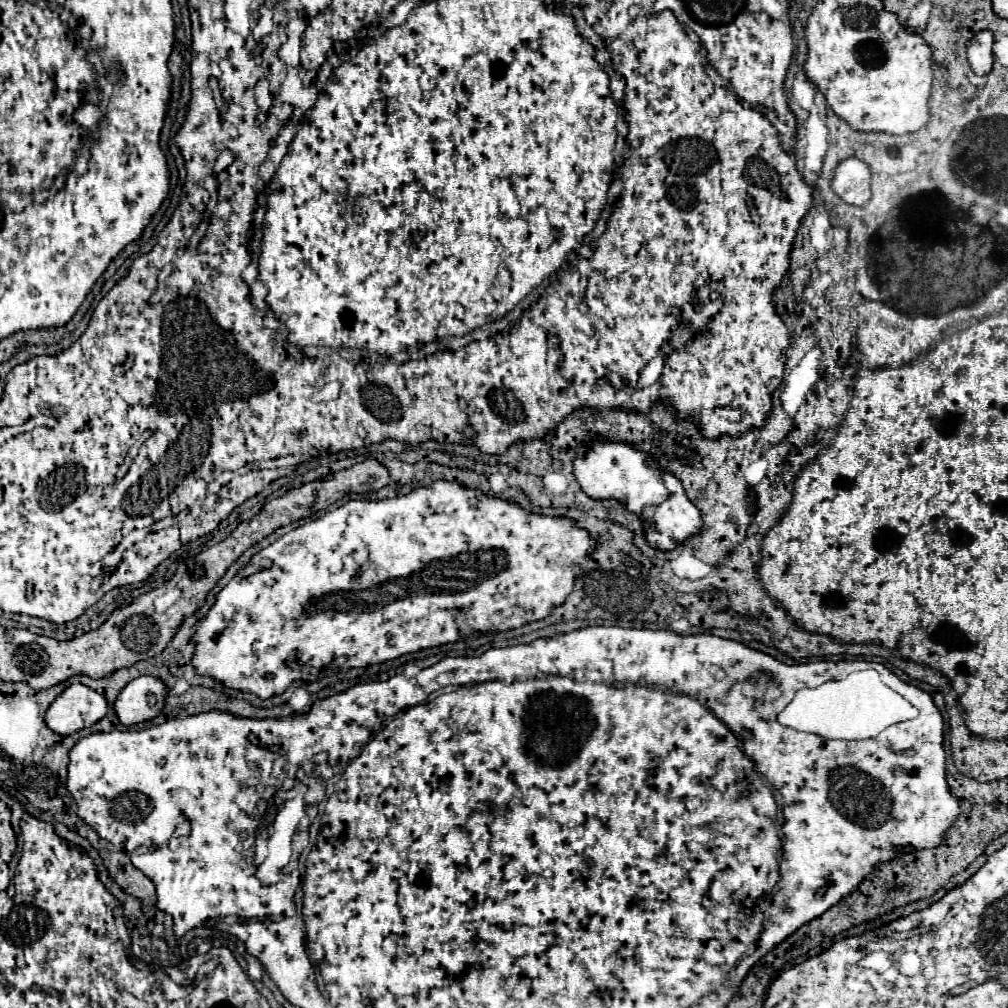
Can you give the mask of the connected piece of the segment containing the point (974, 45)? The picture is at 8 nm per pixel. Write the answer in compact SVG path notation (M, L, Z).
M983 30L979 32L967 48L967 58L975 74L989 74L993 68L993 32Z

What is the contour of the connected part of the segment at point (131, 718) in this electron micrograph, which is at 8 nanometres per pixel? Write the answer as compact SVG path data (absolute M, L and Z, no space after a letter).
M139 676L129 682L115 704L117 718L131 726L145 720L153 720L163 712L167 698L167 686L155 676Z

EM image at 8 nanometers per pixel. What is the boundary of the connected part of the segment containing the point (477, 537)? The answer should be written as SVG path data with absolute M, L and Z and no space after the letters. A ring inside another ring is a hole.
M445 480L433 482L431 488L417 488L407 496L389 498L381 502L349 500L347 504L323 514L321 518L287 532L271 546L257 552L249 562L253 572L249 576L235 576L219 592L219 598L215 600L213 608L195 626L193 666L203 676L213 676L215 680L223 682L229 688L253 692L265 700L273 694L283 694L287 686L295 680L311 680L311 676L305 678L305 670L303 670L305 666L321 672L333 660L343 658L345 668L359 668L359 666L393 660L421 648L433 648L447 642L457 642L471 636L471 632L501 632L501 630L519 628L527 622L545 618L553 606L565 602L565 596L573 590L573 580L575 580L575 572L569 570L573 560L579 556L589 556L593 548L597 548L597 542L591 540L587 530L577 528L575 522L569 518L549 518L541 514L529 514L521 510L517 504L505 502L501 498L489 498L479 490L461 488L459 484L449 484Z

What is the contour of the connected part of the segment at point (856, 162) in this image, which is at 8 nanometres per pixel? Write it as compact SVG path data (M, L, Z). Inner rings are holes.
M847 158L835 168L831 186L835 194L853 206L865 206L871 198L871 172L869 166L859 158Z

